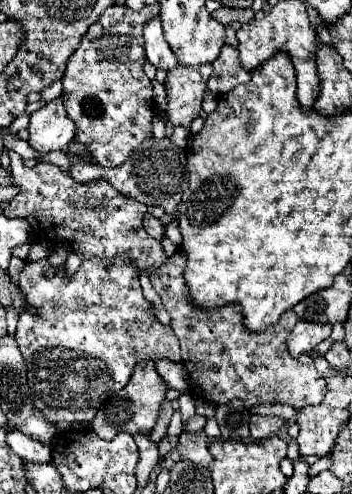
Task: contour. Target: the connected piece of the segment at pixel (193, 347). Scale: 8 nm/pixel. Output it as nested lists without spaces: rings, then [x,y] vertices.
[[[177,250],[165,266],[153,270],[149,280],[163,300],[163,306],[171,314],[171,328],[181,342],[183,364],[195,386],[191,390],[197,398],[213,404],[225,404],[233,398],[245,402],[245,406],[255,406],[261,402],[289,404],[301,410],[307,404],[319,404],[325,396],[325,378],[317,372],[313,364],[297,362],[287,352],[287,336],[297,324],[297,314],[285,310],[281,320],[269,326],[265,332],[247,332],[243,328],[241,308],[225,306],[221,310],[199,310],[187,302],[187,286],[183,280],[185,254]]]

